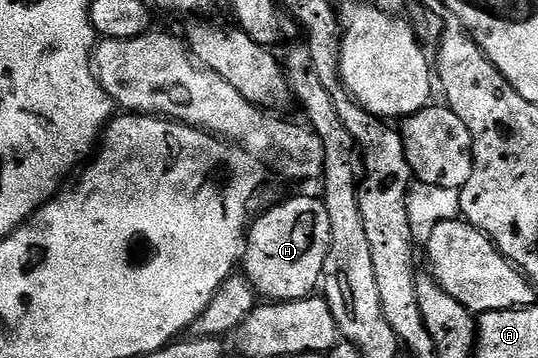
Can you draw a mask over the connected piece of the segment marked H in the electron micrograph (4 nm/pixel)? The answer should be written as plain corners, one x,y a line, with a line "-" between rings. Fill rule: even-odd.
299,195
296,199
287,199
284,203
269,208
256,223
254,220
250,224
241,260
242,274
247,276
251,286
267,301
284,303
314,296
323,278
323,262
330,240
329,209
325,209
322,198
315,196
314,199
311,195

